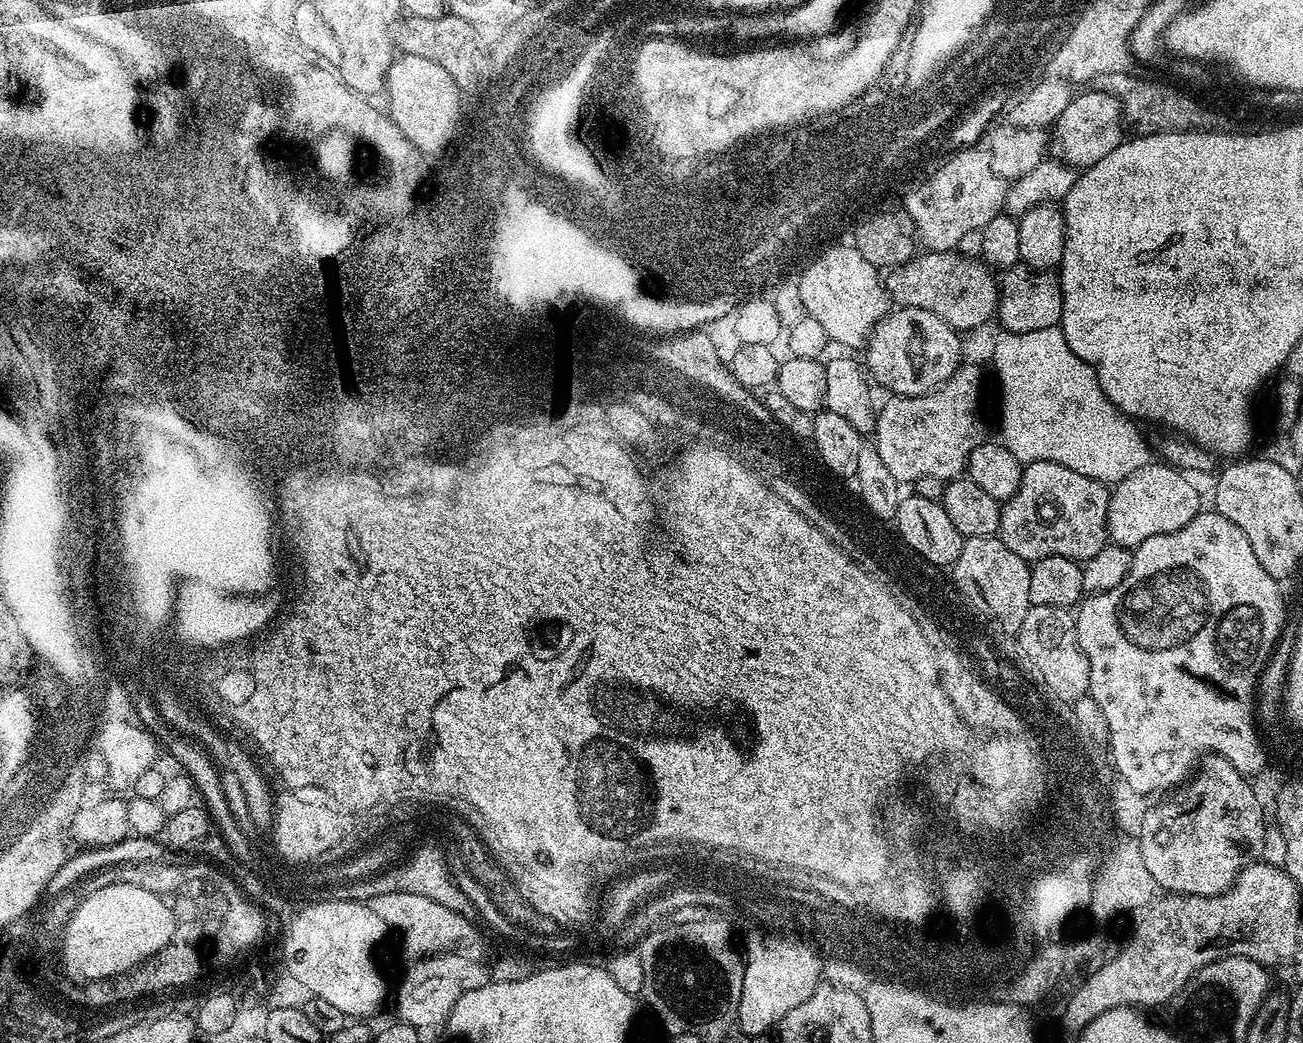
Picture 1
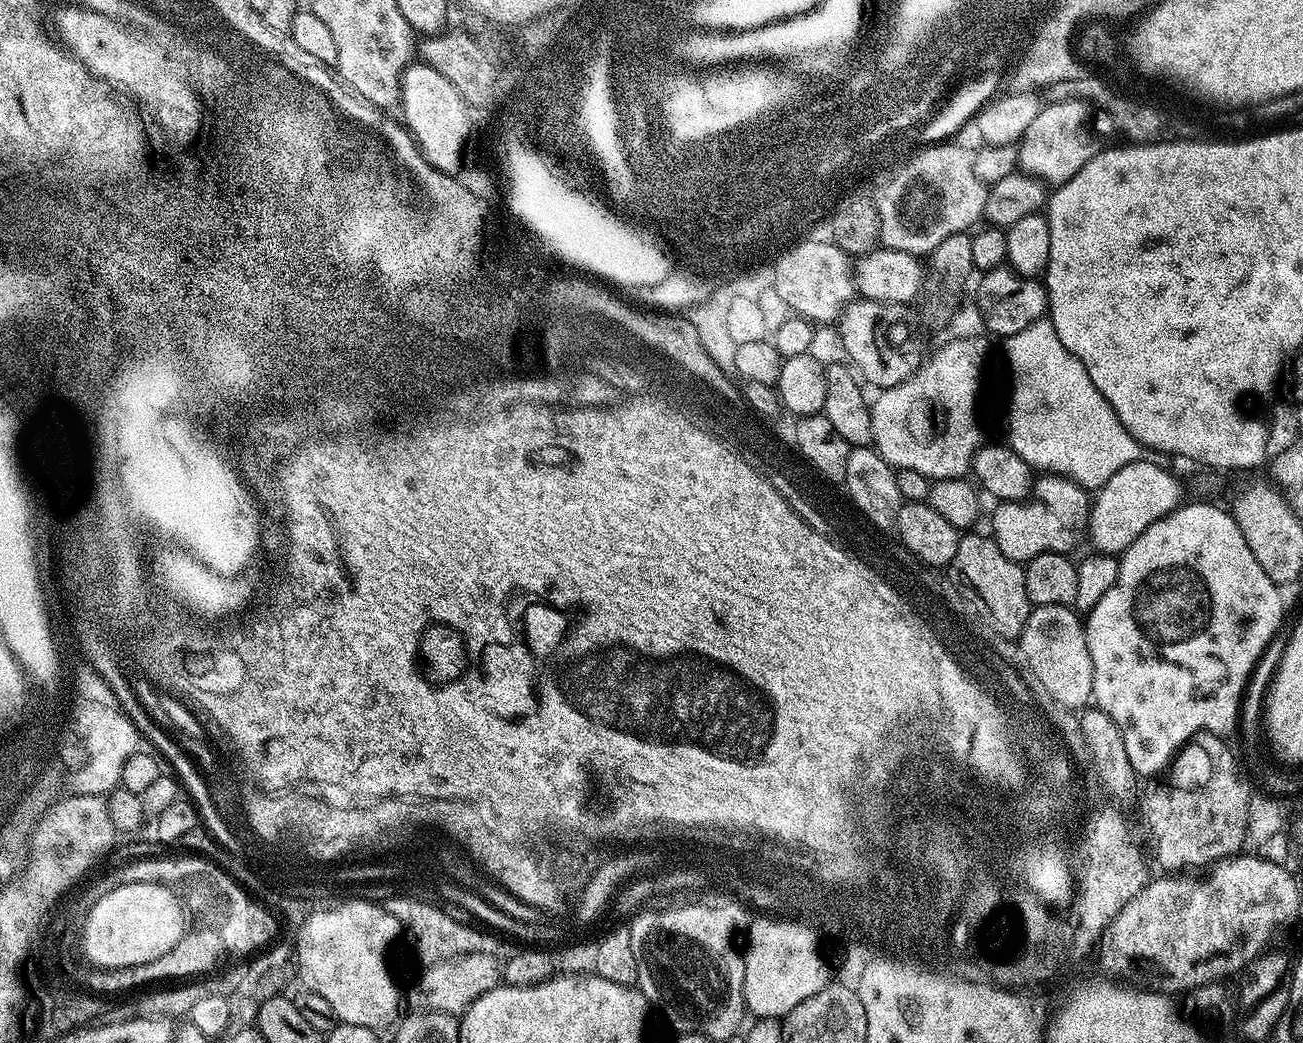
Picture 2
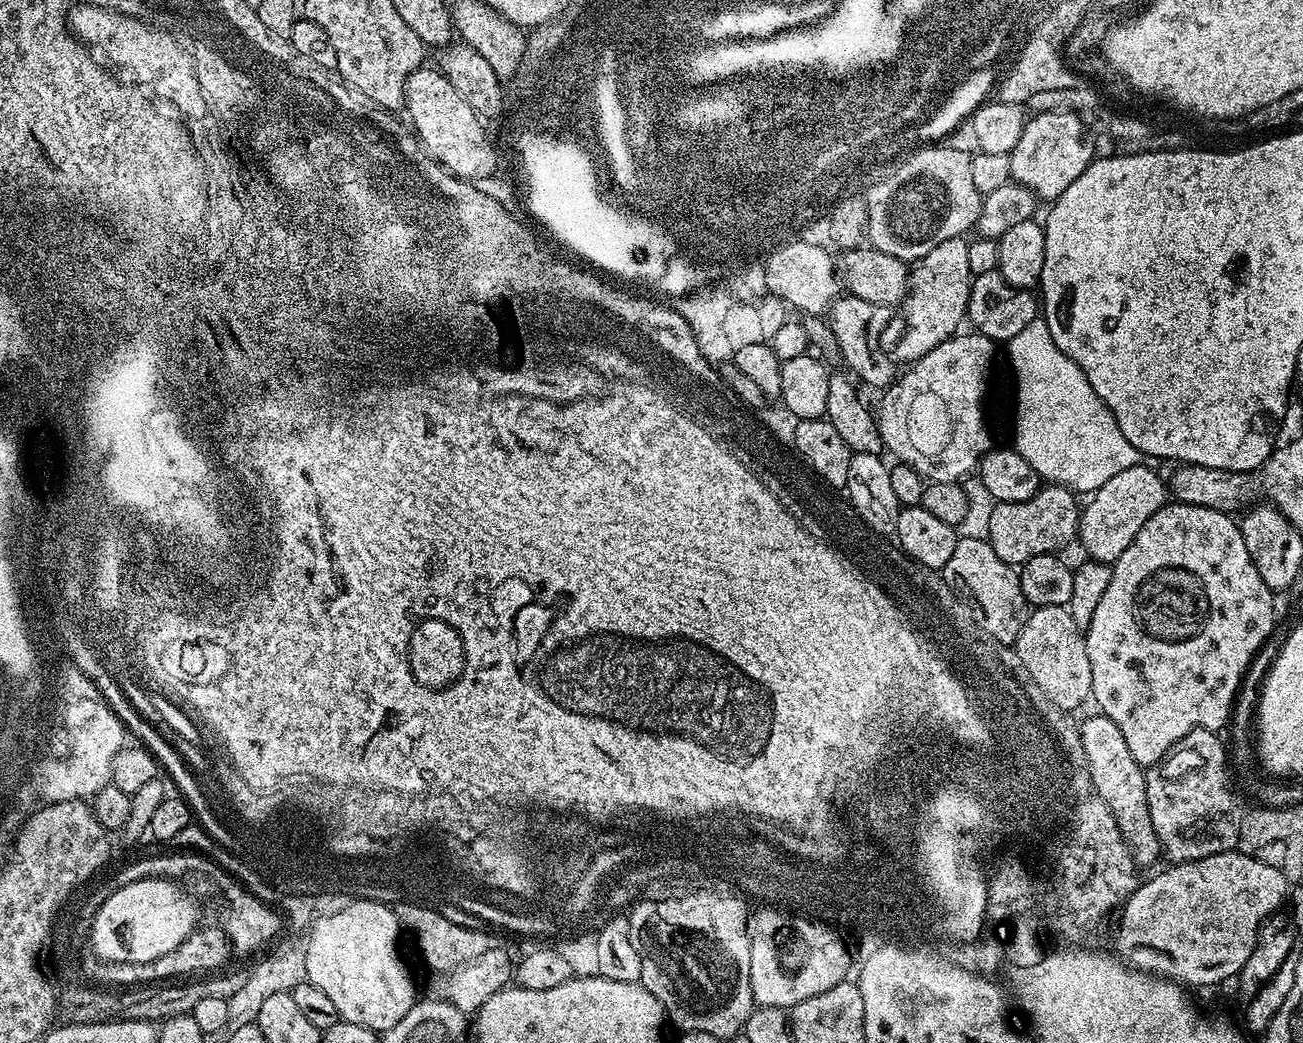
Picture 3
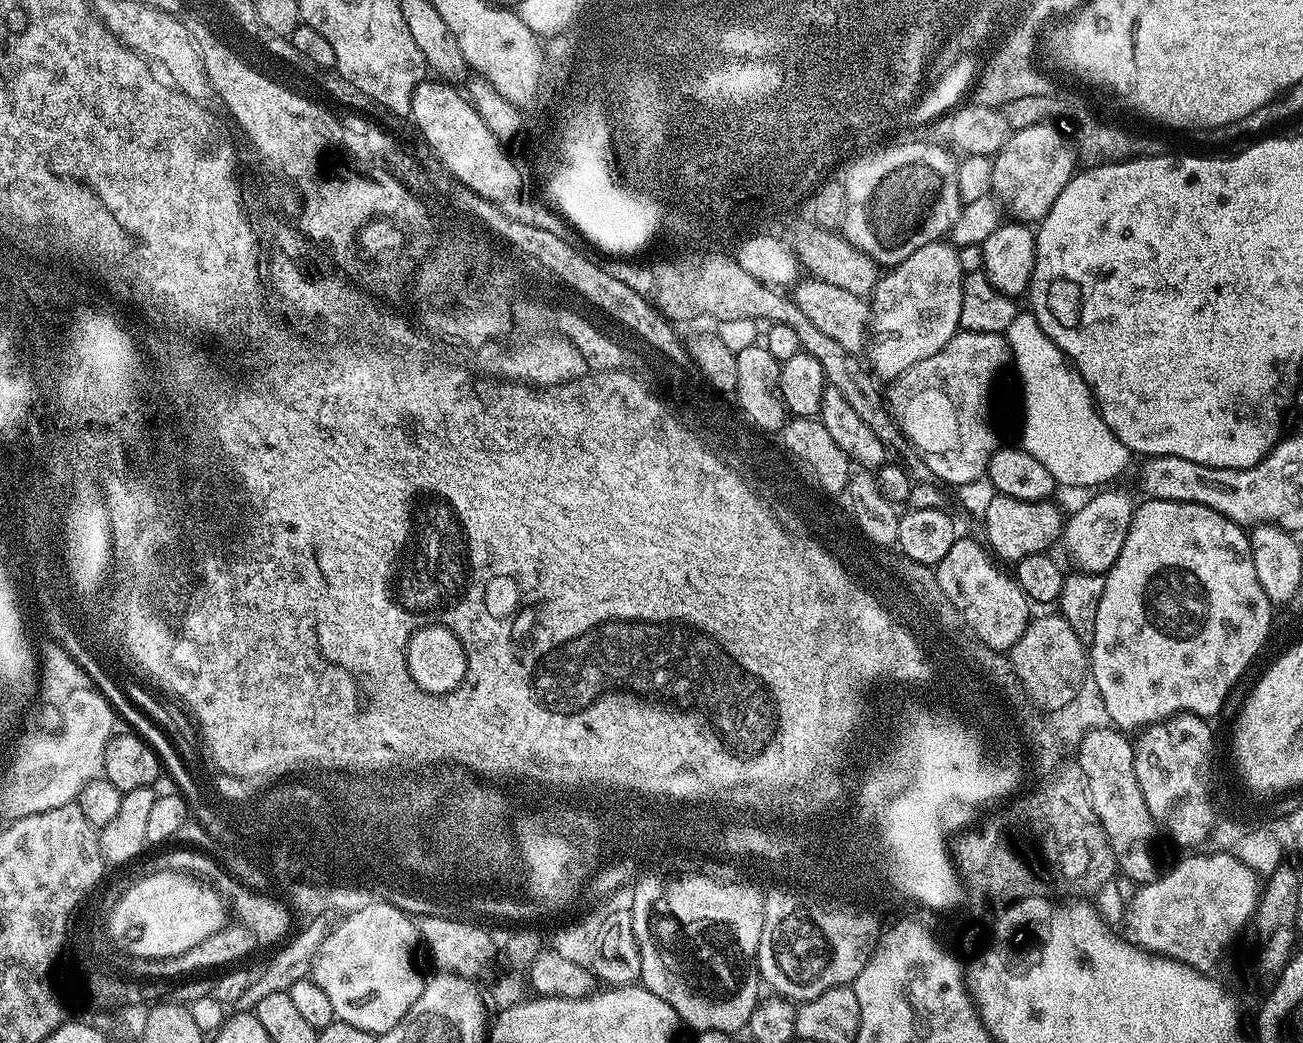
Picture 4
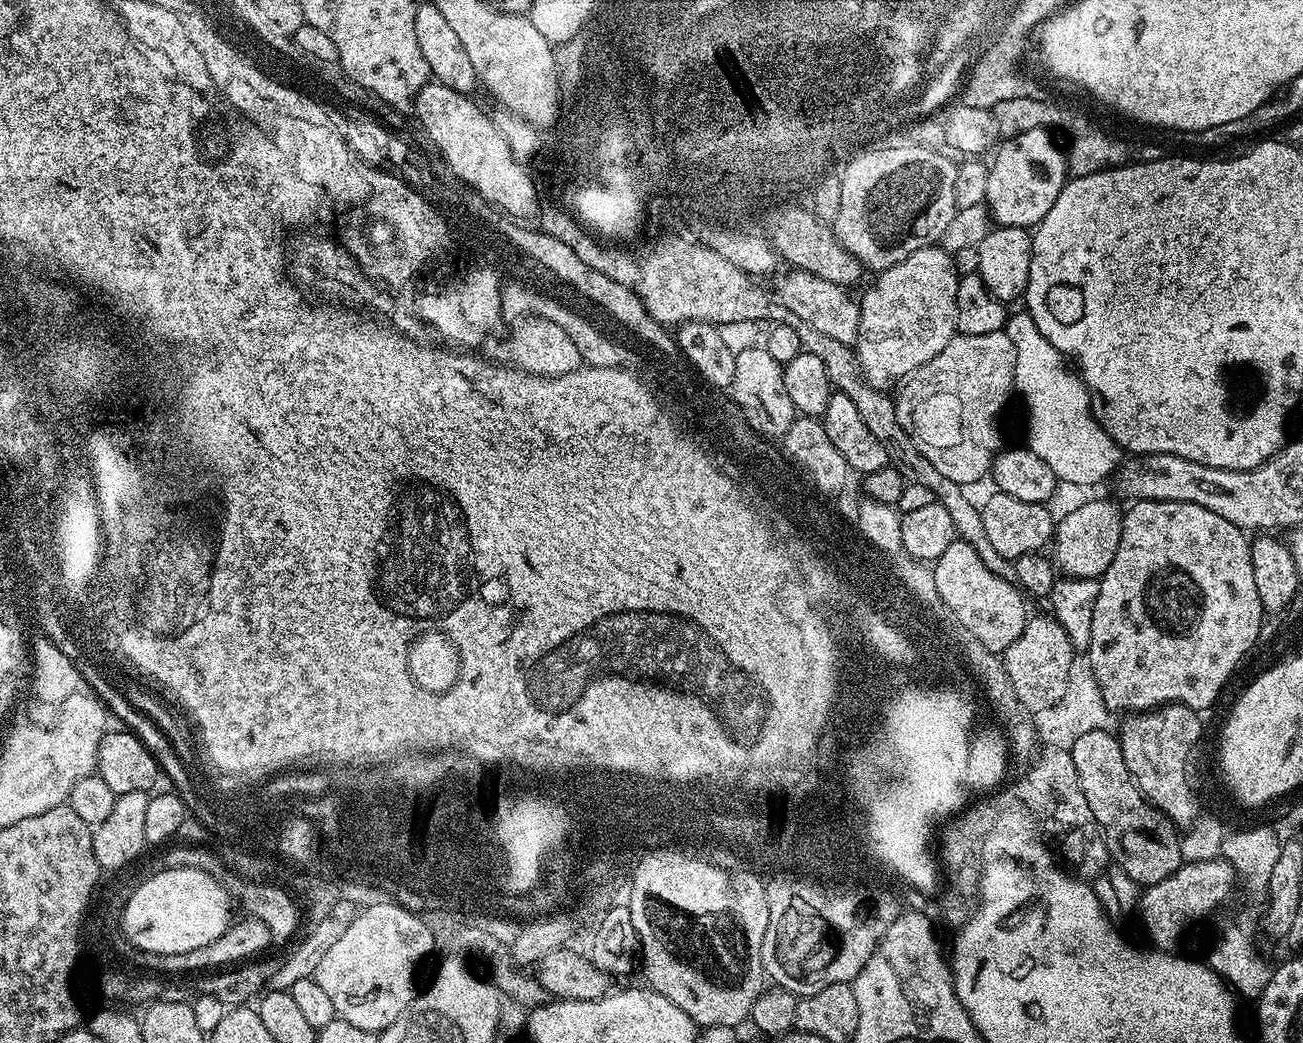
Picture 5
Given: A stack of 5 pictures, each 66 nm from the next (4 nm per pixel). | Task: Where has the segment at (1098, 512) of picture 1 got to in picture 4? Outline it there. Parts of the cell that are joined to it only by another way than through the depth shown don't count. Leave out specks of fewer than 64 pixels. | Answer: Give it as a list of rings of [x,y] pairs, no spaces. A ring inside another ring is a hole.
[[[999,494],[994,496],[982,519],[984,532],[988,535],[987,547],[994,553],[995,559],[1000,562],[1003,560],[1015,562],[1030,554],[1052,550],[1052,547],[1061,539],[1065,523],[1065,513],[1051,499],[1019,500],[1013,496]]]

